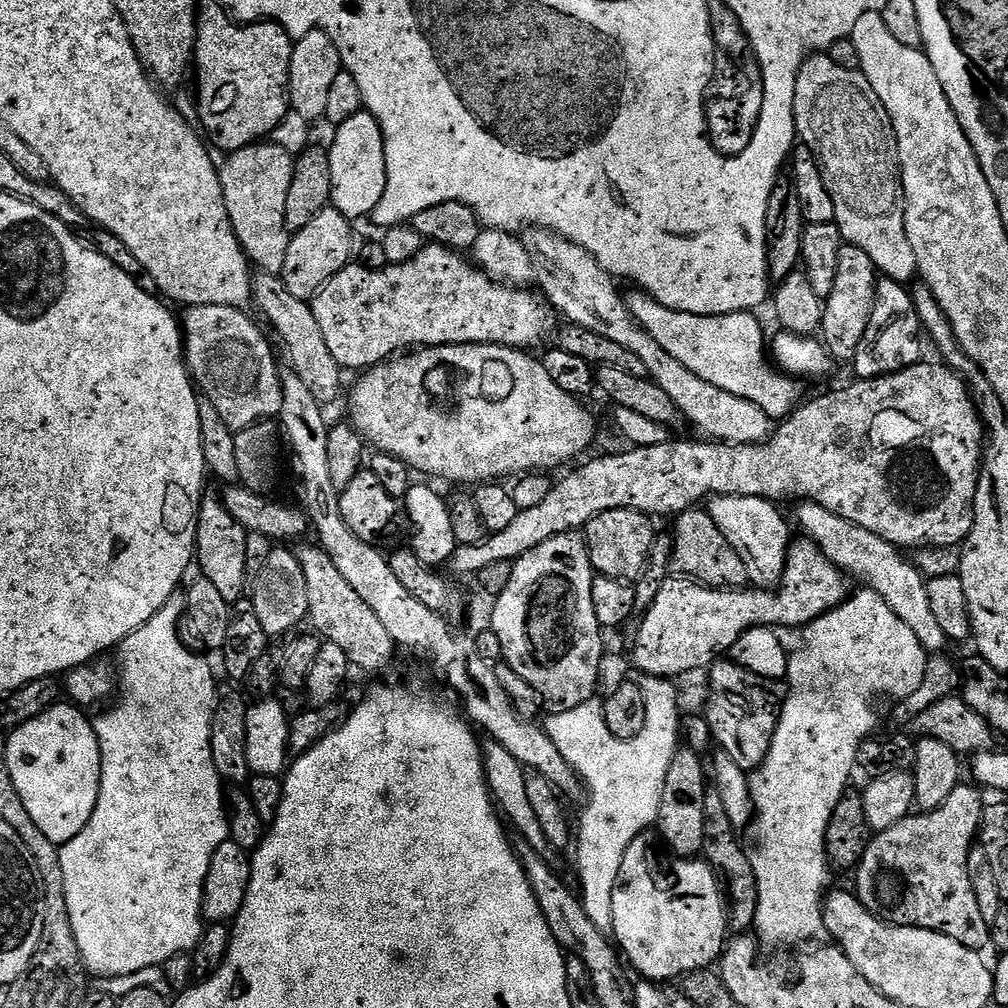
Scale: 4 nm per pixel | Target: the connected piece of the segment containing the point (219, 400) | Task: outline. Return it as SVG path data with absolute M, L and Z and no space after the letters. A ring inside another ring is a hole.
M198 304L187 309L182 316L182 356L198 389L199 395L222 414L222 422L233 430L259 424L265 418L279 417L282 406L280 376L276 372L276 356L260 328L247 315L247 311L225 304Z

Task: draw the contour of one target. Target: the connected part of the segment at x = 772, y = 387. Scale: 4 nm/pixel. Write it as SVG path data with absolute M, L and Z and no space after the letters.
M639 290L627 293L626 305L636 323L670 354L670 358L682 362L690 374L698 374L702 382L710 382L710 386L718 386L718 390L726 390L726 394L754 402L769 420L779 422L787 418L801 403L801 381L774 366L766 351L766 336L764 340L764 332L751 311L721 316L675 312Z

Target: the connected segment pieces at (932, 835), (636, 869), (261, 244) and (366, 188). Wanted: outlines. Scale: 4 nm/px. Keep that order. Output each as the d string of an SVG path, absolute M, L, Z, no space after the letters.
M961 782L933 812L920 812L913 815L912 836L896 836L896 828L873 835L868 849L860 863L854 869L856 875L856 899L866 906L881 920L887 920L898 926L925 928L946 934L954 938L954 942L962 942L962 946L977 950L987 949L990 944L990 925L982 918L982 910L978 910L978 898L974 898L974 886L970 886L970 870L968 859L970 850L978 840L980 823L984 817L986 800L980 797L981 789L968 782Z
M647 835L634 838L622 858L622 866L618 866L612 911L612 936L615 943L623 959L629 965L632 963L648 982L665 982L664 980L672 980L675 976L683 978L690 972L711 969L719 961L730 932L721 881L703 859L663 860L655 842L648 839Z
M273 142L247 144L219 165L224 205L244 255L261 273L284 271L290 233L286 226L286 194L292 181L294 156Z
M361 110L342 122L335 129L336 137L328 148L330 158L330 182L332 183L331 207L344 216L371 217L386 188L386 154L384 135L378 122L367 110Z

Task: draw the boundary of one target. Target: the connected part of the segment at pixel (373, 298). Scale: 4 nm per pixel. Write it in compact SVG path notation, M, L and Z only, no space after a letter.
M431 242L425 243L424 249L406 262L401 264L388 264L382 269L364 269L356 262L349 263L347 268L342 269L338 274L334 274L320 288L320 291L312 297L310 305L315 321L318 322L322 335L326 338L327 349L334 356L334 361L340 365L341 369L360 368L367 370L375 365L384 363L393 354L399 353L403 344L408 346L435 346L438 344L500 344L504 348L519 348L521 350L532 350L535 344L540 344L557 327L557 313L554 311L548 299L539 291L529 290L524 286L509 286L501 284L498 280L491 280L480 268L477 268L471 259L463 260L461 253L455 248L443 248L440 244Z

